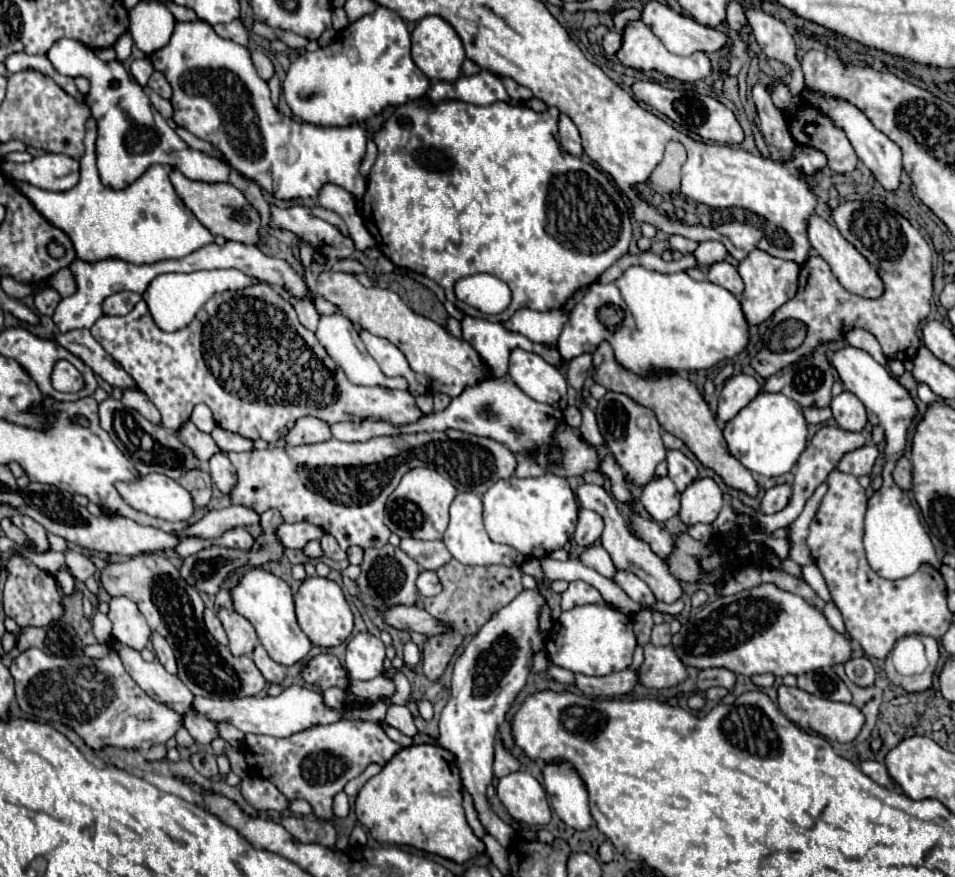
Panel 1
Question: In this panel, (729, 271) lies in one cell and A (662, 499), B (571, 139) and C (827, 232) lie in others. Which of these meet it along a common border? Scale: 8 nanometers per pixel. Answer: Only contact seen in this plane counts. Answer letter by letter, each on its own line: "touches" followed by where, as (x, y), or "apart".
A: apart
B: apart
C: apart

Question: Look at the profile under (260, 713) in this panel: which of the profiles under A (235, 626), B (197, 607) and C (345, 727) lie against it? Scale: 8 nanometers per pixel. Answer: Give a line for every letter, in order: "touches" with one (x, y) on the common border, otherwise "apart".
A: apart
B: touches (226, 698)
C: touches (293, 733)

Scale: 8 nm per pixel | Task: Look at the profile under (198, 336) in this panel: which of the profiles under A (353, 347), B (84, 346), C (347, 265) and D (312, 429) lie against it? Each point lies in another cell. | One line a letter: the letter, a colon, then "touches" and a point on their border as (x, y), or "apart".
A: touches (345, 373)
B: touches (113, 358)
C: apart
D: touches (300, 418)

